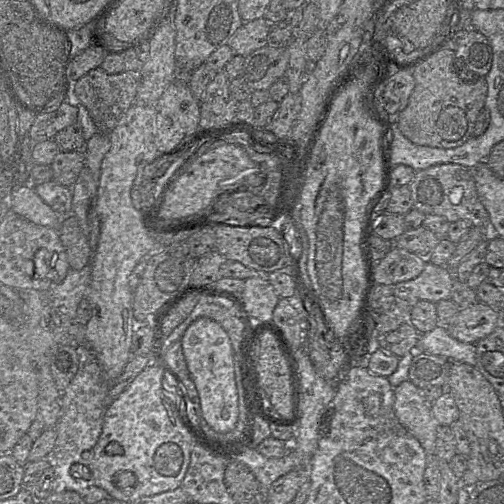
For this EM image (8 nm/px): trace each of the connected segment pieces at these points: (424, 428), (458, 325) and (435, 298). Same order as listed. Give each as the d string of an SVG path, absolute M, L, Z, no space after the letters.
M409 380L394 388L394 412L399 422L419 441L425 452L434 457L437 422L431 404Z
M480 302L460 310L455 322L445 326L448 334L464 343L475 344L501 325L501 312Z
M427 262L419 276L393 285L392 293L397 301L426 300L436 303L450 299L454 281L453 271L448 267Z

